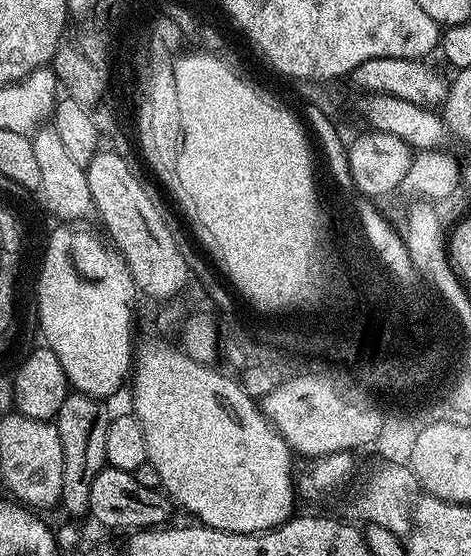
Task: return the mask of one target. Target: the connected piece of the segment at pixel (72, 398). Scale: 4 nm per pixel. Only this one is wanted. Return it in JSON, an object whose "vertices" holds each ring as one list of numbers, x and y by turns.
{"vertices":[[70,393,63,401,59,413,55,417,59,429,59,441,63,441,63,493,60,506,65,507,66,516,89,515,91,485,95,477,107,466,107,425,111,418,110,412,105,412,106,404,90,395]]}

